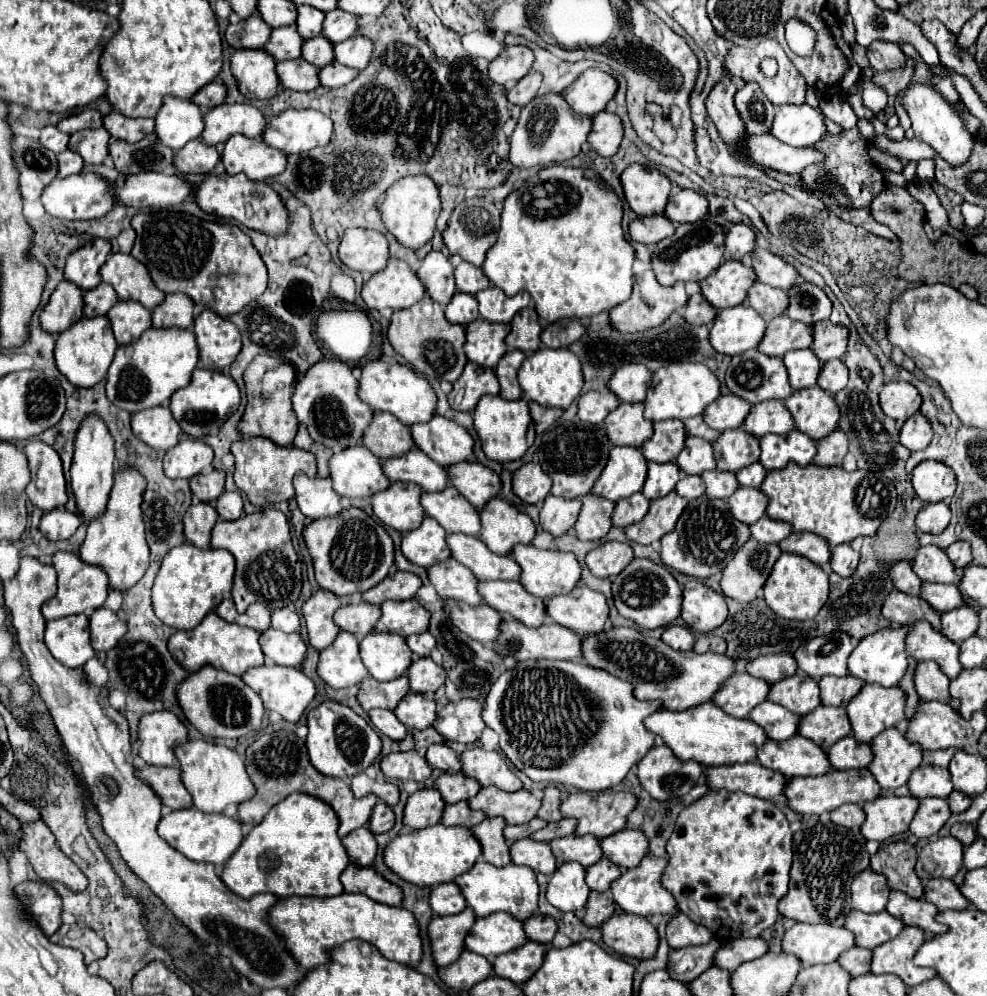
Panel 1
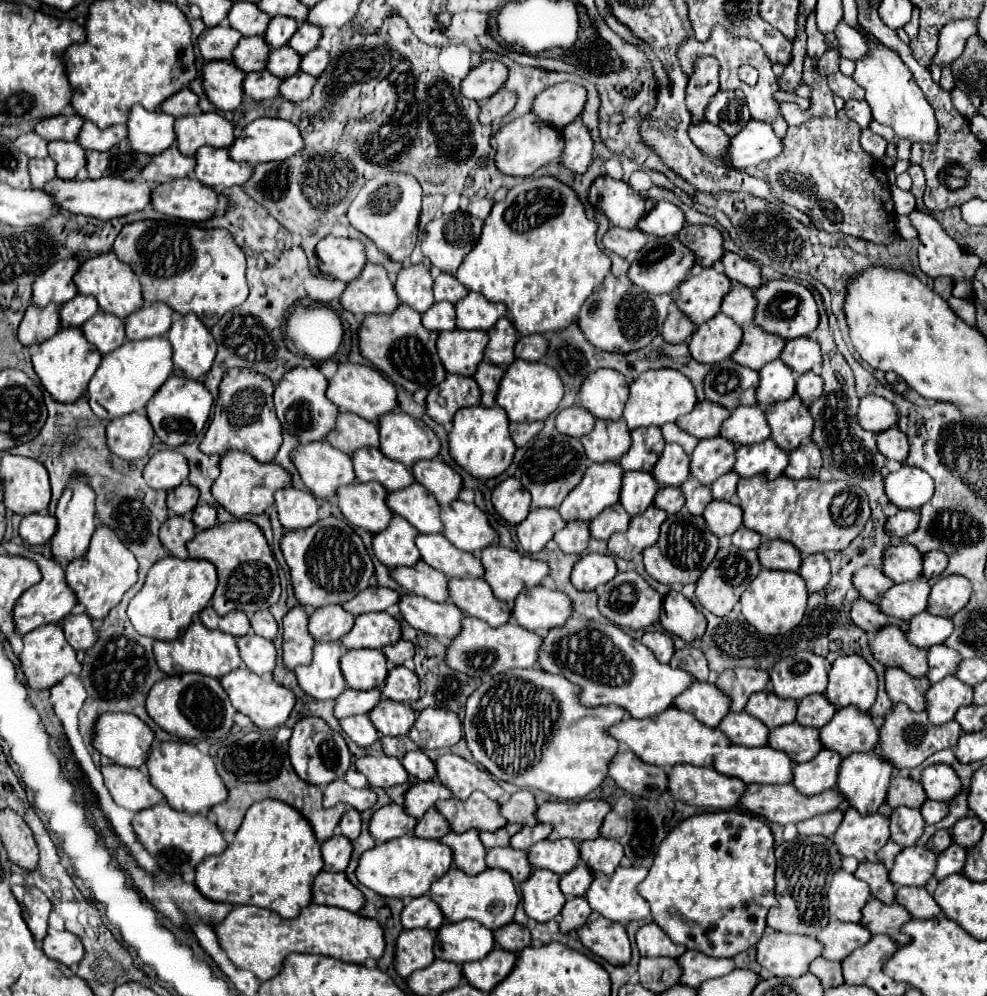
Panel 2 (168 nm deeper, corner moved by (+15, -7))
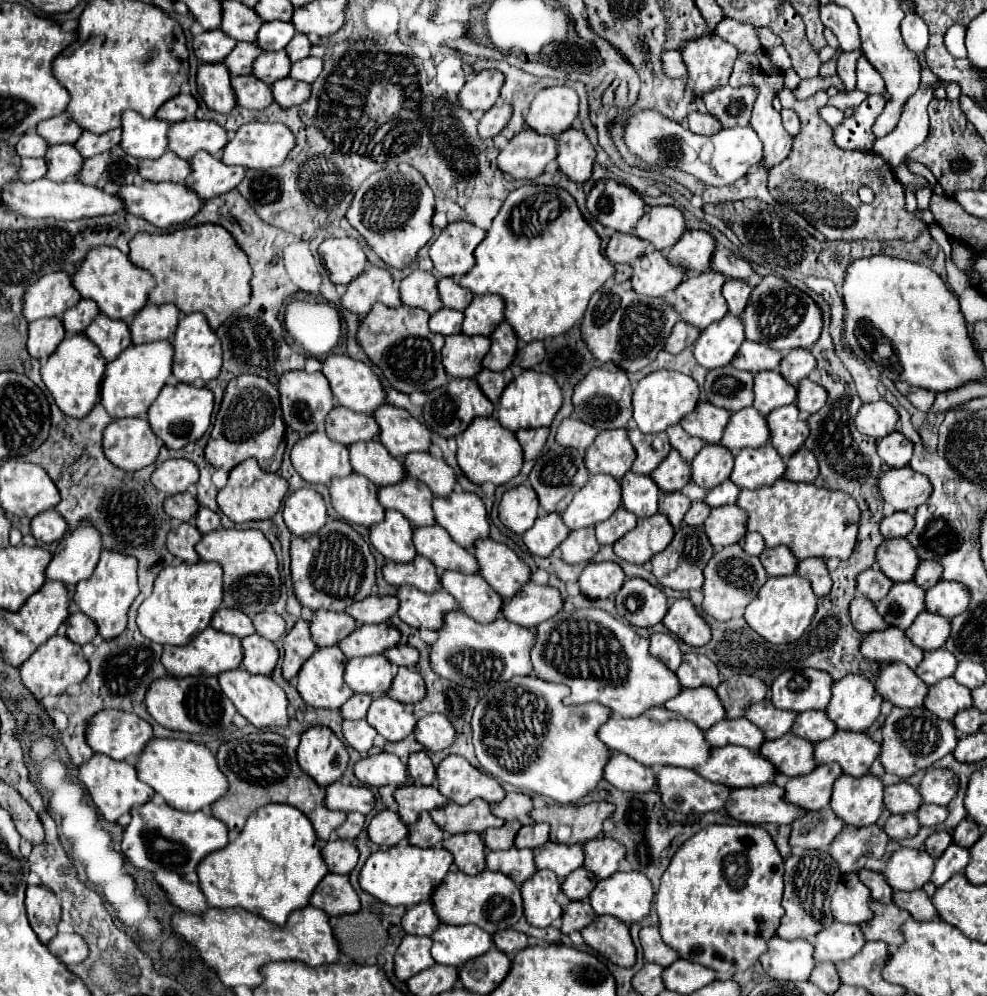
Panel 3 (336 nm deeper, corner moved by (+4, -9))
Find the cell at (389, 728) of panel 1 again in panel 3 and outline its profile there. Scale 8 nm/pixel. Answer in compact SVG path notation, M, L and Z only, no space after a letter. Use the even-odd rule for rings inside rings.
M343 721L343 735L345 741L357 749L359 753L367 753L373 747L373 739L377 737L375 729L365 721Z

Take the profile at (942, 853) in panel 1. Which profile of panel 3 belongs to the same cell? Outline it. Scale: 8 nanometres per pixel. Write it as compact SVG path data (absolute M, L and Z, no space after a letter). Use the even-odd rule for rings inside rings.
M901 847L887 861L883 875L894 891L911 892L921 889L931 879L933 867L935 859L925 849Z

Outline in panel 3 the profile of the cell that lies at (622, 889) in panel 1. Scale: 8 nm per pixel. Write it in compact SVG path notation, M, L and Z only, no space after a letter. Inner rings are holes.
M617 871L611 877L597 881L589 899L595 913L613 915L631 925L649 915L653 885L643 873Z

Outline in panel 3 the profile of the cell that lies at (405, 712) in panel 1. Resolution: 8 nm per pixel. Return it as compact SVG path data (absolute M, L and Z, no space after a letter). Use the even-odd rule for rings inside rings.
M379 697L373 699L369 707L367 723L371 723L387 741L401 741L413 733L417 719L403 703L393 701L391 697Z

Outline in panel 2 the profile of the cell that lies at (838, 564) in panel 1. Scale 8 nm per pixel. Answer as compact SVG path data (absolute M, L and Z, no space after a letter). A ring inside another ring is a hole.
M820 553L808 555L802 559L802 565L800 565L798 573L800 573L800 577L804 577L804 583L810 593L816 593L828 585L830 567L828 567L828 559L824 555L820 555ZM802 565L804 565L804 571L802 571Z

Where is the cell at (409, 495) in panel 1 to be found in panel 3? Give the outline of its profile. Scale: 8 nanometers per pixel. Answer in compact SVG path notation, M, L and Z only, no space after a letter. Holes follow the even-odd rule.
M351 473L343 479L333 479L329 483L331 503L343 521L373 527L385 517L383 505L379 505L379 487L367 481L363 475Z

